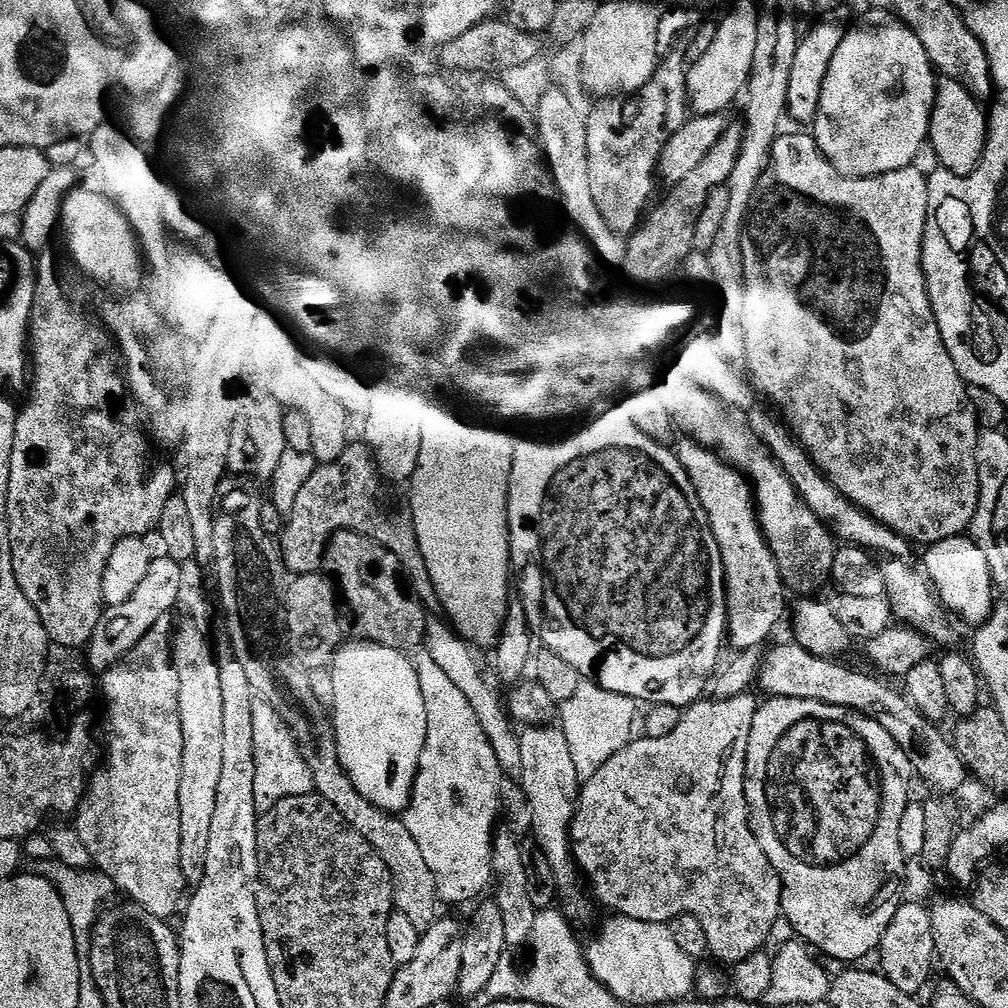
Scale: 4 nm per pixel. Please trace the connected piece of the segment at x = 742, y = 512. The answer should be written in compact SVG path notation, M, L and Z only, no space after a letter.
M681 439L678 455L714 530L724 563L723 583L728 584L728 620L726 636L736 650L759 649L772 636L784 616L786 585L776 564L776 556L760 528L756 497L744 473L733 468L719 452L691 439Z

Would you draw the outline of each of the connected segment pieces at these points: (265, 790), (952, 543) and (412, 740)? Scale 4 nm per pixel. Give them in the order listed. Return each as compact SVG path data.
M253 711L254 718L254 802L257 813L263 814L271 810L275 804L291 796L306 796L313 791L312 775L300 753L300 747L292 737L287 724L276 715L275 711L260 713Z
M971 535L946 538L931 545L924 556L926 573L939 601L953 617L961 616L971 626L981 626L992 616L998 593L992 583L992 567L988 554Z
M348 642L343 645L341 653L338 654L338 660L332 664L330 669L330 676L332 676L332 708L330 704L330 719L336 729L338 758L340 759L340 765L346 770L350 782L354 782L358 794L362 794L362 798L366 798L366 802L378 806L384 812L403 814L407 812L408 803L412 801L412 787L420 769L420 759L422 758L422 750L426 742L426 702L422 698L422 690L418 686L416 666L411 659L408 661L409 657L405 653L398 651L397 648L387 648L381 644L369 644L367 642L355 643L351 644L351 642Z

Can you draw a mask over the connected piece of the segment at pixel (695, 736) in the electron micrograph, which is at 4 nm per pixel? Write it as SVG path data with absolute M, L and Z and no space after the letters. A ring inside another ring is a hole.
M745 694L729 700L701 699L681 715L674 734L666 734L666 738L633 739L632 743L627 744L621 752L614 754L614 758L610 758L610 762L606 762L602 766L602 770L598 770L598 774L594 774L594 778L583 781L570 829L572 856L576 859L576 867L586 877L590 888L590 883L592 883L591 891L594 896L594 891L596 891L595 899L598 904L598 899L600 899L601 906L609 908L609 913L634 918L638 922L654 922L655 924L668 924L672 920L678 919L680 915L693 915L706 932L709 953L712 956L716 955L721 961L716 960L724 966L741 964L755 952L761 951L765 947L764 943L767 942L768 935L776 928L776 919L779 921L782 916L780 899L784 885L780 883L780 875L776 873L776 868L770 862L770 858L766 858L754 827L752 828L751 822L748 821L750 797L744 788L744 767L750 742L750 730L754 726L758 707L758 700L755 700L754 697L755 695Z

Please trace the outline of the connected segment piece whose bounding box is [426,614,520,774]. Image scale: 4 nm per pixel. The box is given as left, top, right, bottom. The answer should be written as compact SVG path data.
M437 614L428 621L427 648L427 659L438 662L438 666L442 666L442 671L450 677L450 682L454 682L454 686L458 686L458 690L466 694L466 702L474 706L474 714L478 714L478 722L482 722L482 730L486 730L486 738L490 746L494 746L494 754L498 754L500 767L505 773L515 773L520 766L520 742L517 733L512 733L513 725L506 719L506 708L501 697L500 700L496 697L495 690L484 681L484 676L480 673L480 664L476 661L477 653L473 645L469 644L443 615Z

